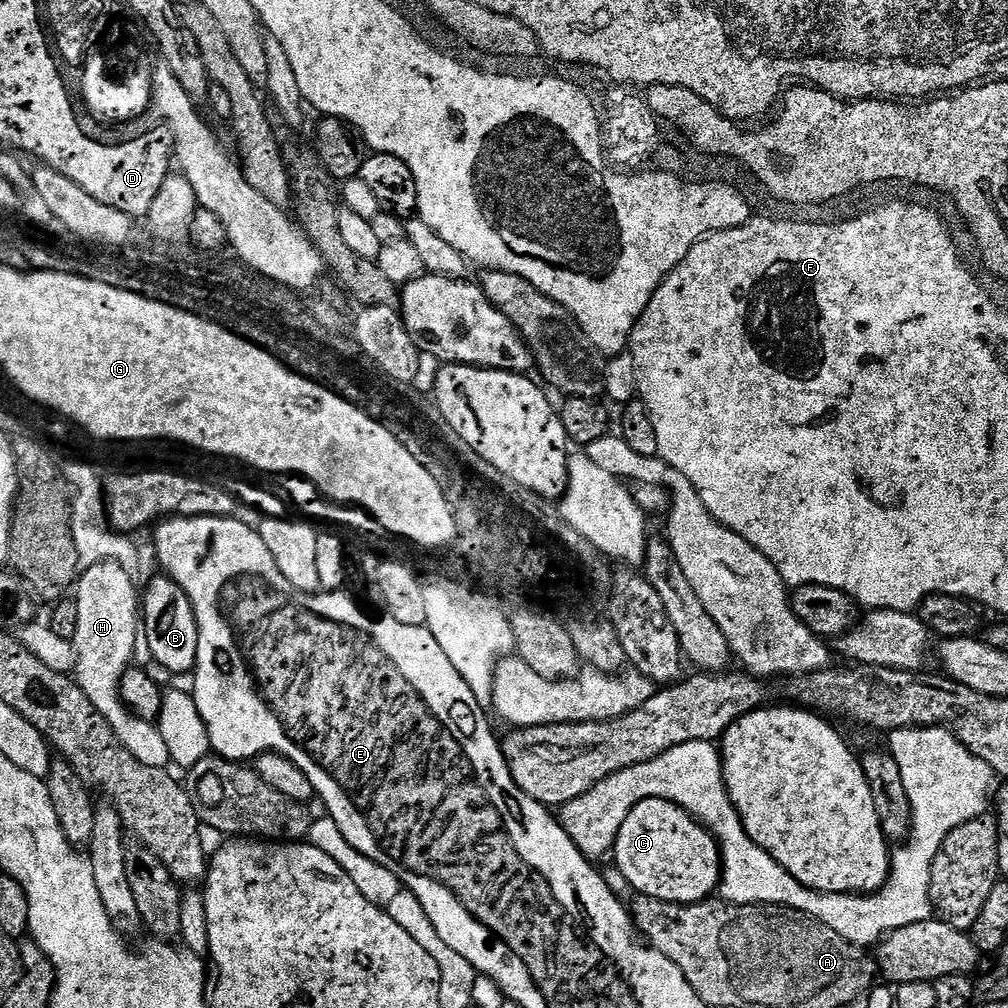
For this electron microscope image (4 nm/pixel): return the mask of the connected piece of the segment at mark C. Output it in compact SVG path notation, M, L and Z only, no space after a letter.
M646 798L630 810L626 822L622 822L622 830L616 835L615 856L614 866L626 878L629 889L641 896L661 900L663 904L698 904L709 899L720 886L719 844L704 825L669 800Z

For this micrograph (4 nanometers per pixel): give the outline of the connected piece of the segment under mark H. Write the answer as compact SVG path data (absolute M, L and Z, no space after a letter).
M113 560L95 564L81 571L74 585L74 599L78 606L78 630L74 641L76 645L74 679L77 686L86 694L86 698L94 702L98 714L102 714L106 722L110 722L118 742L122 742L122 746L126 746L126 750L130 750L130 754L134 754L134 758L142 762L142 766L167 769L172 755L170 750L166 750L166 742L162 738L159 727L150 722L142 722L142 718L129 712L120 697L120 679L124 671L133 663L134 638L142 628L142 600L138 595L138 588L136 592L135 586L132 585L132 579L134 579L133 575Z

